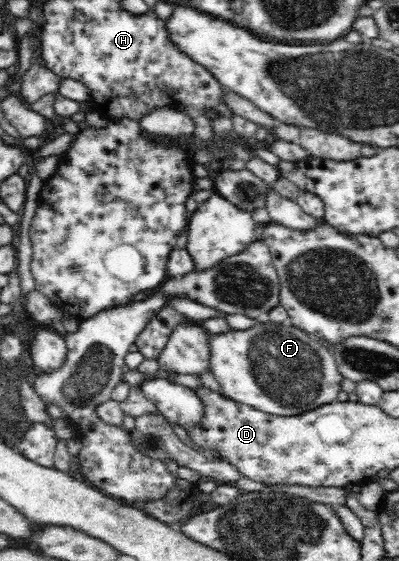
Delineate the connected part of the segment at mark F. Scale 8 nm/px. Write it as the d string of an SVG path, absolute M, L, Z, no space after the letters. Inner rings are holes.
M264 315L261 321L251 324L245 330L231 329L215 334L207 332L206 348L208 348L206 368L217 380L221 392L257 411L277 416L297 416L337 401L341 394L344 376L337 367L336 356L331 354L329 345L323 346L321 338L310 335L291 321L273 322L271 317Z

